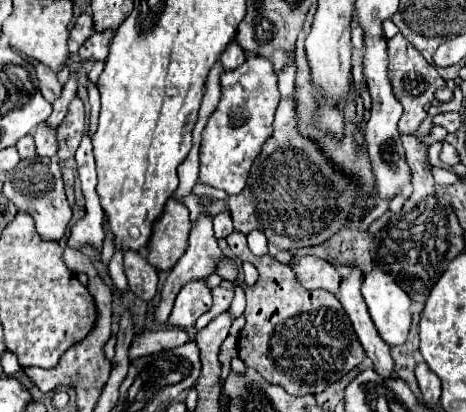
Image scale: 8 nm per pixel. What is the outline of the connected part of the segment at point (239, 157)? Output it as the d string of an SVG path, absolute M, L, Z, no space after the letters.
M250 54L246 62L220 76L220 102L210 114L200 142L198 182L216 186L226 194L240 194L262 144L272 136L272 122L280 104L278 80L270 58Z

